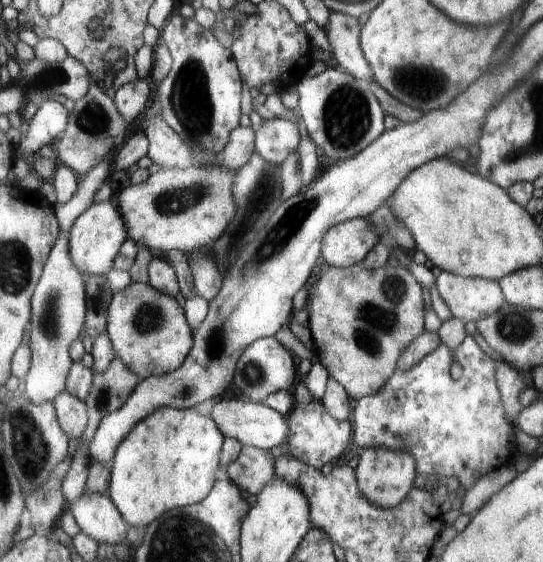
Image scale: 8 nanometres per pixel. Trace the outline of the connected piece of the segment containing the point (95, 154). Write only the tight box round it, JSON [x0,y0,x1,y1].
[56,82,161,177]

